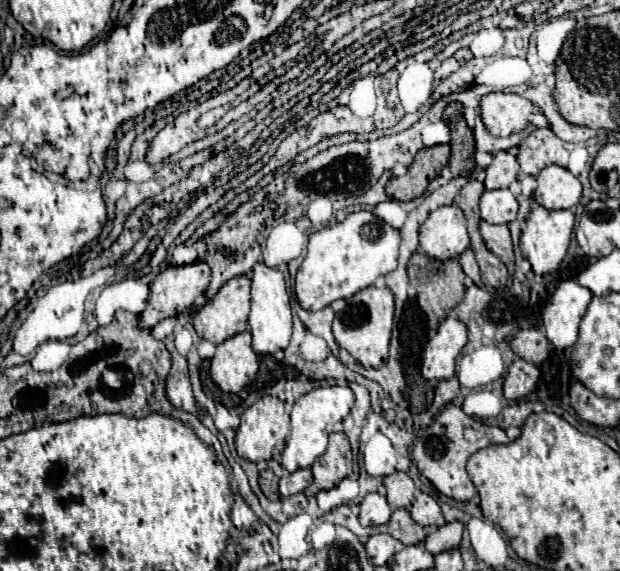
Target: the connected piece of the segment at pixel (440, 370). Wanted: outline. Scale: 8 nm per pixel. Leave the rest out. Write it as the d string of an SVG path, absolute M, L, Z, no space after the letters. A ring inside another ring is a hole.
M446 317L433 333L424 349L422 377L450 379L454 377L454 363L466 345L466 325L456 317Z

